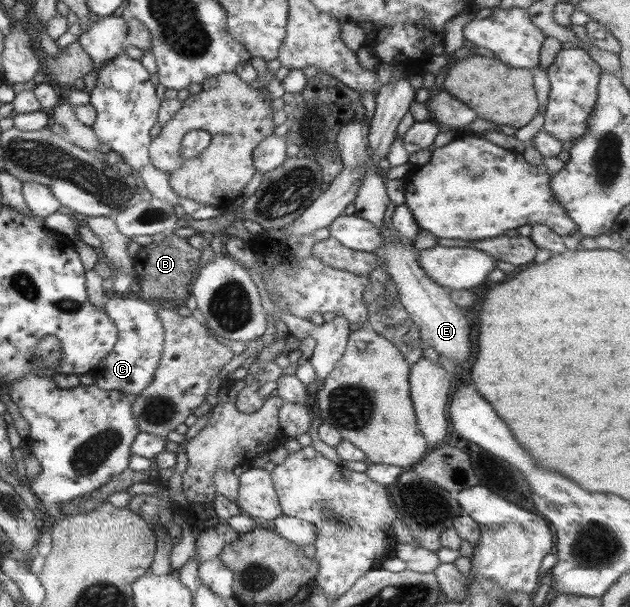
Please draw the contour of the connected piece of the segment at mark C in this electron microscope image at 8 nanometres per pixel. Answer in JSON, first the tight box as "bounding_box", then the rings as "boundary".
{"bounding_box":[88,295,163,395],"boundary":[[[136,295],[106,298],[102,310],[116,326],[117,338],[113,348],[94,369],[88,371],[94,385],[98,385],[100,389],[120,390],[136,395],[150,383],[163,344],[163,329],[157,316],[157,308]]]}

